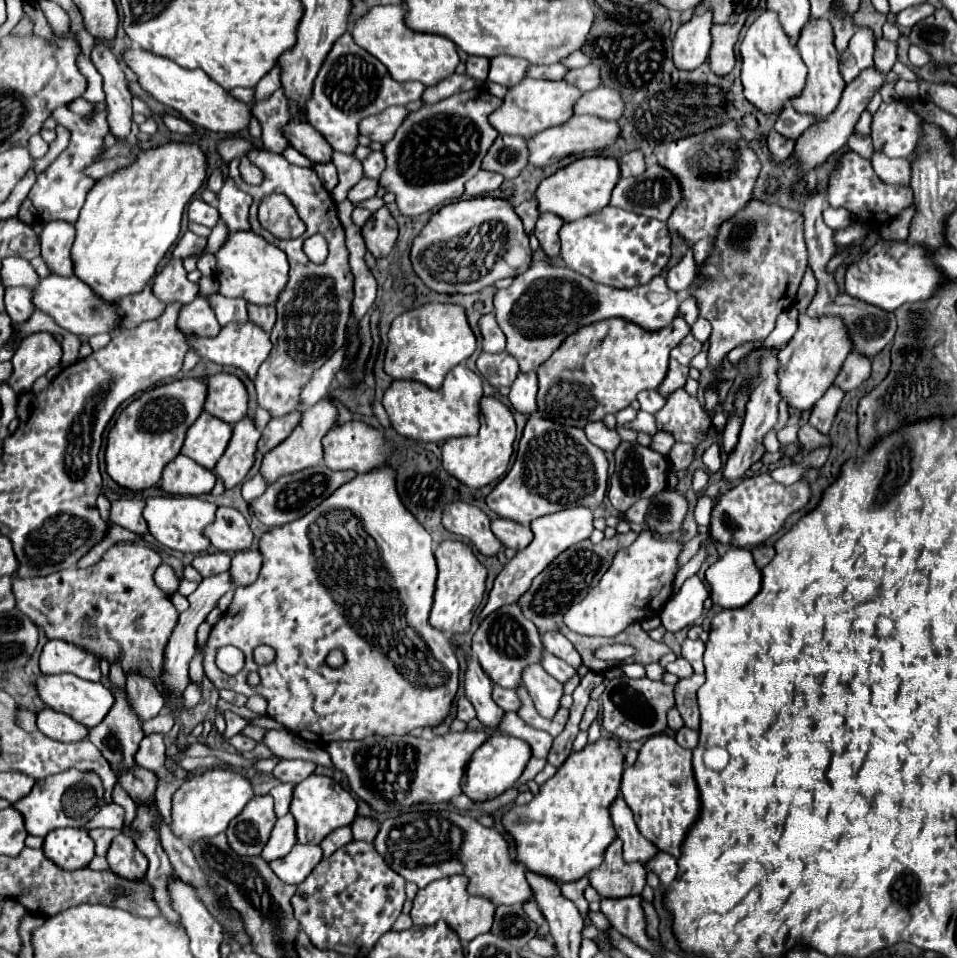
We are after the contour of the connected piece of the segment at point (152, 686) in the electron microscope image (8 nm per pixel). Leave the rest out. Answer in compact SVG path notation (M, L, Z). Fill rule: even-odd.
M131 669L127 675L127 695L129 695L129 701L133 703L137 715L147 721L151 717L155 717L163 705L165 705L165 699L157 687L157 683L145 675L141 675L139 671Z

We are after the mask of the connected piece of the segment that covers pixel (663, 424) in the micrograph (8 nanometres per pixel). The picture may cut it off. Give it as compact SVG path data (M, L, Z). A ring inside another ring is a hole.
M685 389L673 391L667 397L665 407L655 415L657 429L669 431L675 441L697 441L703 443L711 427L697 397L689 395Z

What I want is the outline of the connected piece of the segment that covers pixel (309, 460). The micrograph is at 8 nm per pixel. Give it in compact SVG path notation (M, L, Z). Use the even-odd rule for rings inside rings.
M321 399L317 405L313 405L311 409L307 409L303 413L301 423L293 429L291 437L287 437L281 445L277 445L275 449L271 449L265 457L263 457L263 465L261 465L261 475L267 481L267 485L271 485L273 481L277 481L283 475L289 473L297 473L301 469L313 467L323 459L323 445L321 439L323 435L335 427L335 419L337 419L337 409L333 407L333 403L329 399Z

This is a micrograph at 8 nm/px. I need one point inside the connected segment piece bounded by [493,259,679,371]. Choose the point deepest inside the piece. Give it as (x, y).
(547, 303)

